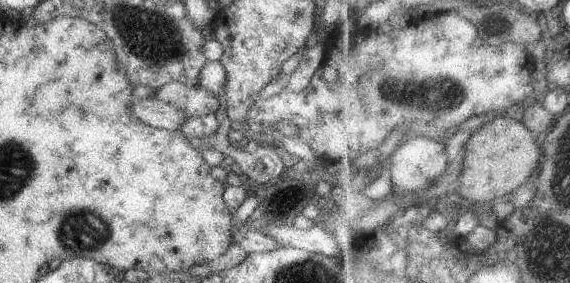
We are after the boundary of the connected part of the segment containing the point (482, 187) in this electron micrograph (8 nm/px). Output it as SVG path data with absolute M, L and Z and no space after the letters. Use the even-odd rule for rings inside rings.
M516 115L499 116L476 129L466 149L466 166L457 194L474 203L494 203L515 193L519 187L527 186L527 179L539 169L539 162L546 154L537 137L523 118Z

